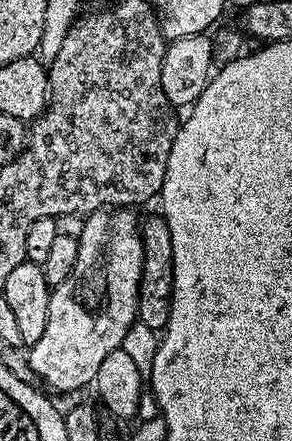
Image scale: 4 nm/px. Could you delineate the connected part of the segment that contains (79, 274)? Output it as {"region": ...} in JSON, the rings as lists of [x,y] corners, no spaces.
{"region":[[[108,208],[95,210],[82,219],[83,227],[77,230],[77,264],[73,264],[73,272],[65,276],[61,285],[52,289],[45,333],[41,335],[41,340],[37,340],[37,344],[30,346],[27,354],[32,375],[36,379],[40,378],[48,386],[48,391],[90,387],[105,356],[122,347],[126,333],[138,319],[139,286],[143,282],[145,252],[141,237],[141,218],[135,214],[138,213],[131,208]]]}

